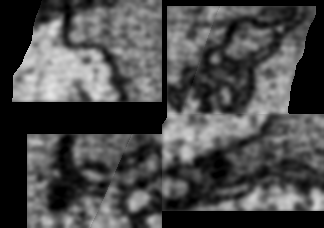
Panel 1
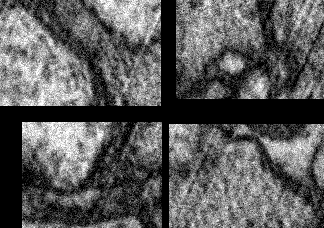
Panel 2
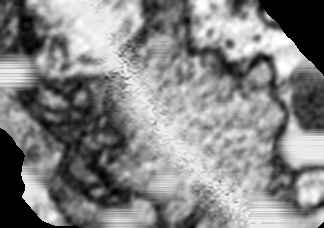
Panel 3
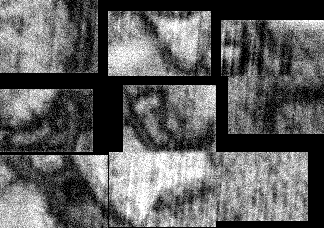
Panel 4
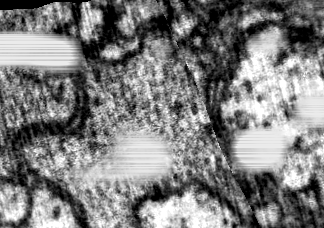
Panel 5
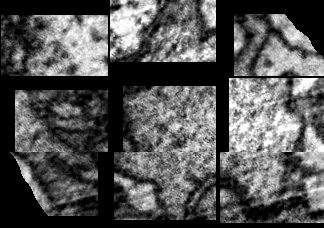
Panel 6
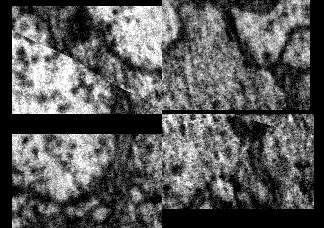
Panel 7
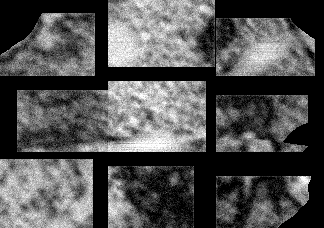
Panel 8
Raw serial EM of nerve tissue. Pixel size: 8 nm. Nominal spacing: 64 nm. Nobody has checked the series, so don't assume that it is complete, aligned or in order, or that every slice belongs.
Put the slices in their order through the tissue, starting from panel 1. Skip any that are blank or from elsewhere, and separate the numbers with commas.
1, 7, 4, 5, 2, 3, 6, 8

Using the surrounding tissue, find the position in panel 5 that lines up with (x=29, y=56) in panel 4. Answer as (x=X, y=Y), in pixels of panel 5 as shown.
(x=268, y=83)

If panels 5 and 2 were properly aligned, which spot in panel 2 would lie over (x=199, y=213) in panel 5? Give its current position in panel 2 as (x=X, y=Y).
(x=136, y=23)

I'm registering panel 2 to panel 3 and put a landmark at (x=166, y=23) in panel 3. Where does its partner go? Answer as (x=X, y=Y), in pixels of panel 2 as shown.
(x=101, y=44)

